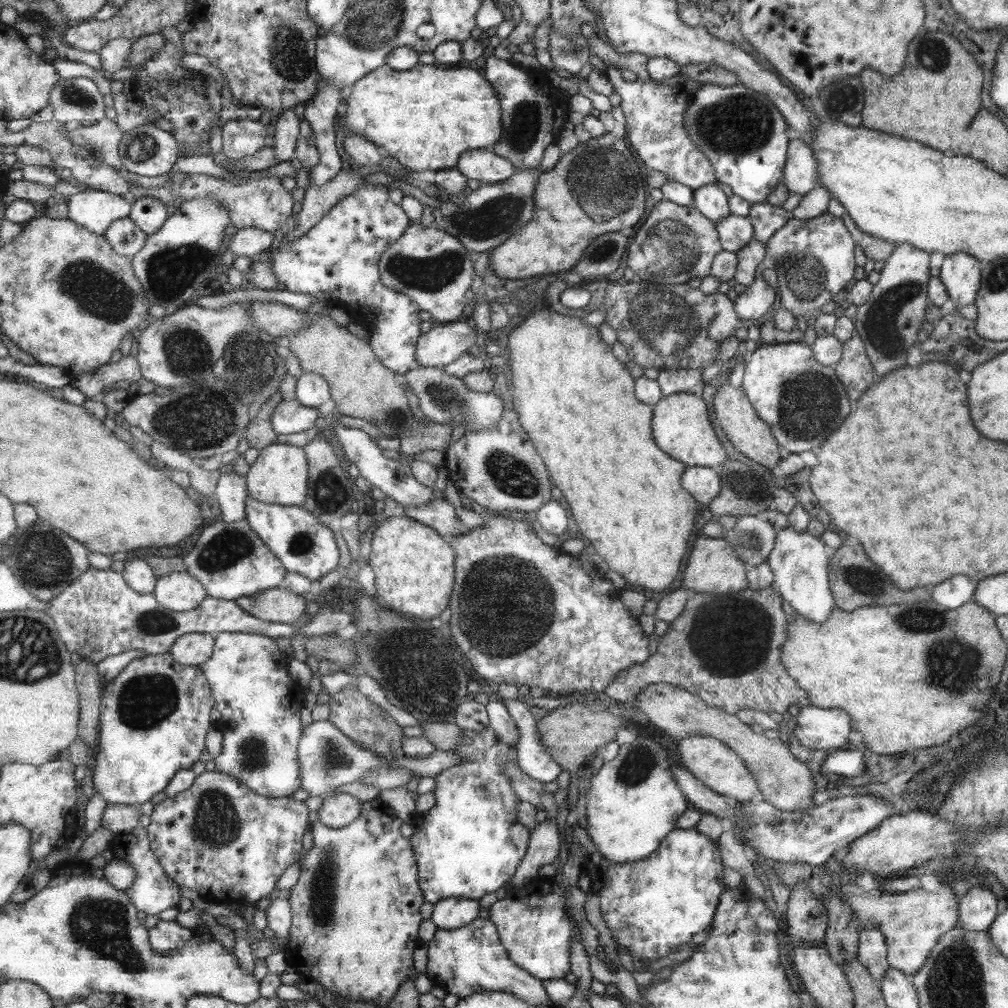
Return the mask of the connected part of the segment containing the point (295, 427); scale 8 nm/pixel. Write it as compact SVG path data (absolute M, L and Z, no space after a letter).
M296 401L281 402L273 411L271 424L277 435L305 432L317 417L316 407L306 407Z

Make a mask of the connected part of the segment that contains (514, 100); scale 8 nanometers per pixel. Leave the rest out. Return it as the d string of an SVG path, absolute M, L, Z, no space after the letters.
M493 55L485 59L483 74L487 74L486 81L495 86L495 94L503 98L503 138L499 138L499 146L487 150L514 163L516 169L535 168L545 146L553 144L563 130L569 112L568 98L559 99L559 89L548 82L544 71L527 74L525 68L519 70L507 60Z

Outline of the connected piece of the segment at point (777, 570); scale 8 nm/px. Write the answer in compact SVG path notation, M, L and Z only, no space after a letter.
M787 526L776 531L773 548L766 558L773 574L773 584L783 600L802 617L817 624L825 621L835 608L829 585L832 553L833 550L827 547L827 542L823 542L823 538L815 537L815 534L798 532Z

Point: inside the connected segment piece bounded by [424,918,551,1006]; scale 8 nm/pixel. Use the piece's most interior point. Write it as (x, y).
(464, 961)

